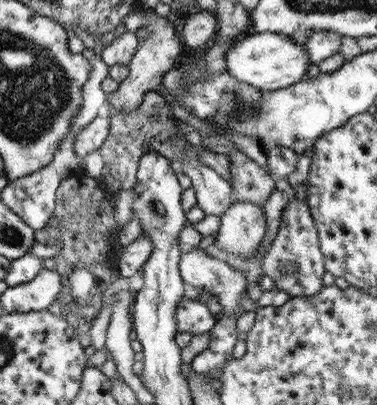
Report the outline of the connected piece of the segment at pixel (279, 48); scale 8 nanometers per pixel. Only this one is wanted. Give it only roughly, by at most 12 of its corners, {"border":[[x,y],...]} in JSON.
{"border":[[243,34],[225,72],[269,92],[306,78],[304,46],[290,36]]}

